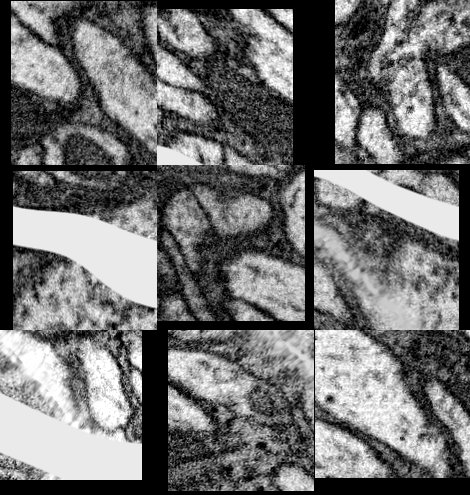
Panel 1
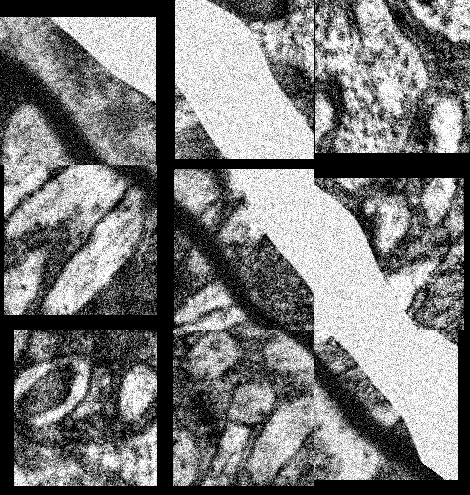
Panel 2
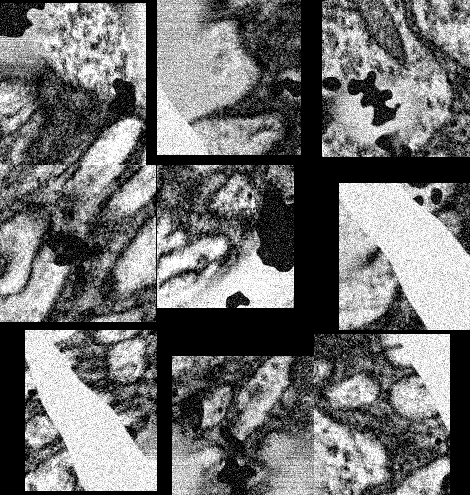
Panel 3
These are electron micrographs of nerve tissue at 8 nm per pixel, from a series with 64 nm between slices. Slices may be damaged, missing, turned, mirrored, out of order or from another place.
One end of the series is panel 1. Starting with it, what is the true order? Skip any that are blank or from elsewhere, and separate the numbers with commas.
1, 2, 3

